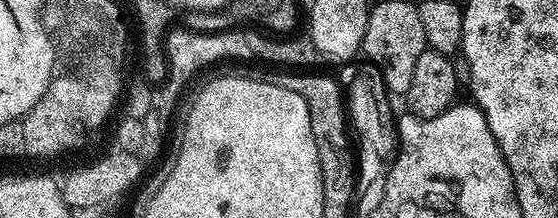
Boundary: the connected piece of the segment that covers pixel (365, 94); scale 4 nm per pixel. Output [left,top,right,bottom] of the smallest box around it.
[345,65,399,184]

